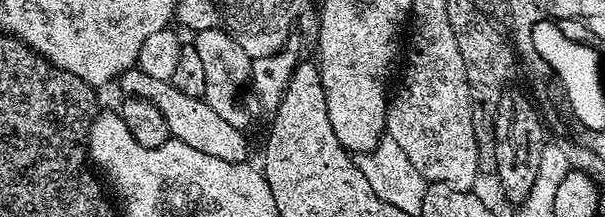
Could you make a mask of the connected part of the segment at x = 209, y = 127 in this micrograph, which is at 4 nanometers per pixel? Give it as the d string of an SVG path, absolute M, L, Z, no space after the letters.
M138 67L122 73L119 78L120 85L125 97L142 97L155 103L155 107L159 107L163 119L167 119L169 136L172 140L187 143L187 147L195 147L195 151L203 151L203 155L227 159L227 163L239 163L248 158L249 145L245 142L246 134L240 129L231 127L231 123L227 123L227 119L220 117L216 111L211 111L211 107L204 99L183 95L183 91L179 91L169 81L155 79Z

